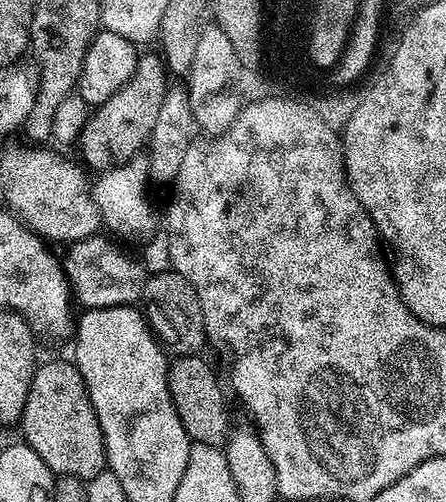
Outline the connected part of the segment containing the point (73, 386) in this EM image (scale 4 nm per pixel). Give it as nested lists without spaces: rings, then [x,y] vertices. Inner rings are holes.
[[[70,359],[51,360],[36,367],[33,386],[29,386],[29,398],[25,398],[22,428],[22,439],[56,477],[72,476],[86,482],[104,471],[107,447],[103,445],[101,426],[83,375]]]

